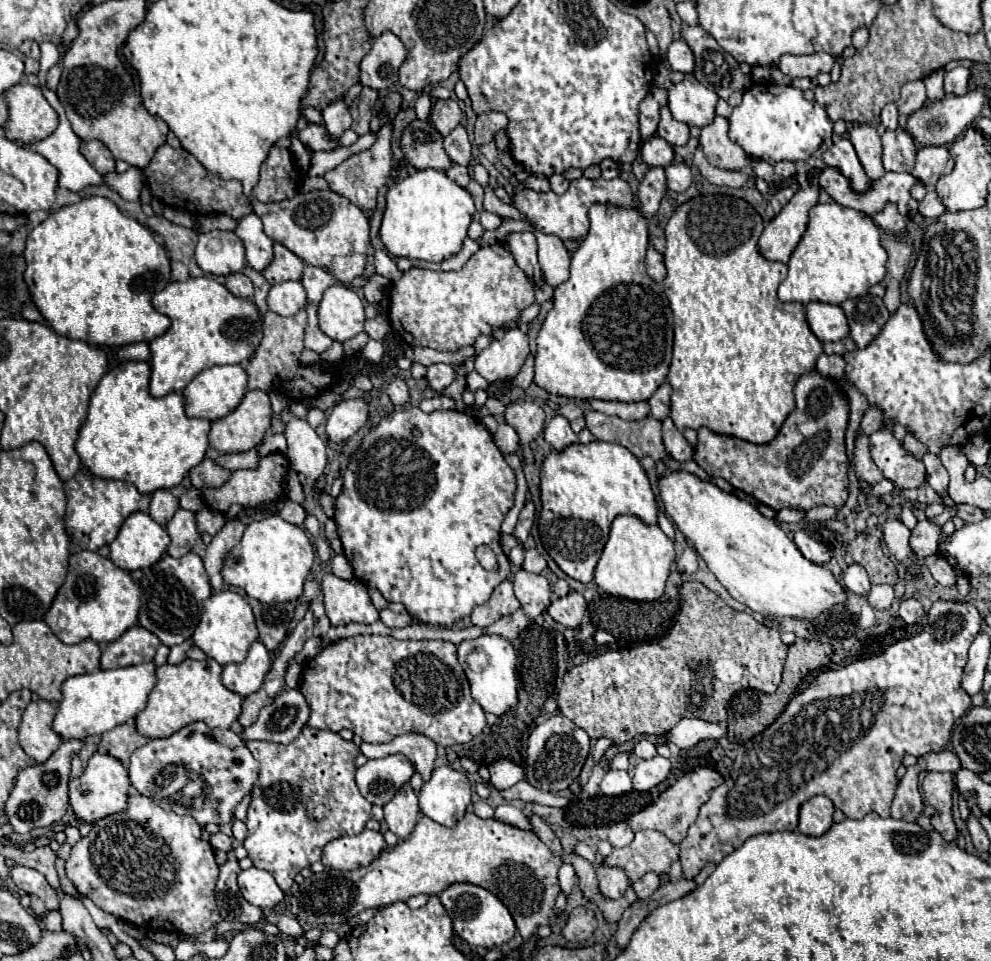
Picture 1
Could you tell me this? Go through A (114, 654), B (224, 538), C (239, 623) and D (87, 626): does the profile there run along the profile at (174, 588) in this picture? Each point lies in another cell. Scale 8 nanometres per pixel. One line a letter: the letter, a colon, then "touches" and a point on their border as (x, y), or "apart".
A: touches (150, 631)
B: touches (207, 574)
C: touches (201, 615)
D: touches (140, 602)

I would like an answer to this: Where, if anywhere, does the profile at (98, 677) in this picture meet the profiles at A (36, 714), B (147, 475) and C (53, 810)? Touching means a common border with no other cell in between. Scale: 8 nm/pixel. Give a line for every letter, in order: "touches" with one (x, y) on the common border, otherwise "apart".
A: touches (51, 724)
B: apart
C: touches (73, 739)

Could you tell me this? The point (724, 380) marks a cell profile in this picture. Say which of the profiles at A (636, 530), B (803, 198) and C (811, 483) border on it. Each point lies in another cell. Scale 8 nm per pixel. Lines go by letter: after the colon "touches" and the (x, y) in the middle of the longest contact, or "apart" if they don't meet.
A: apart
B: touches (761, 254)
C: touches (779, 428)

